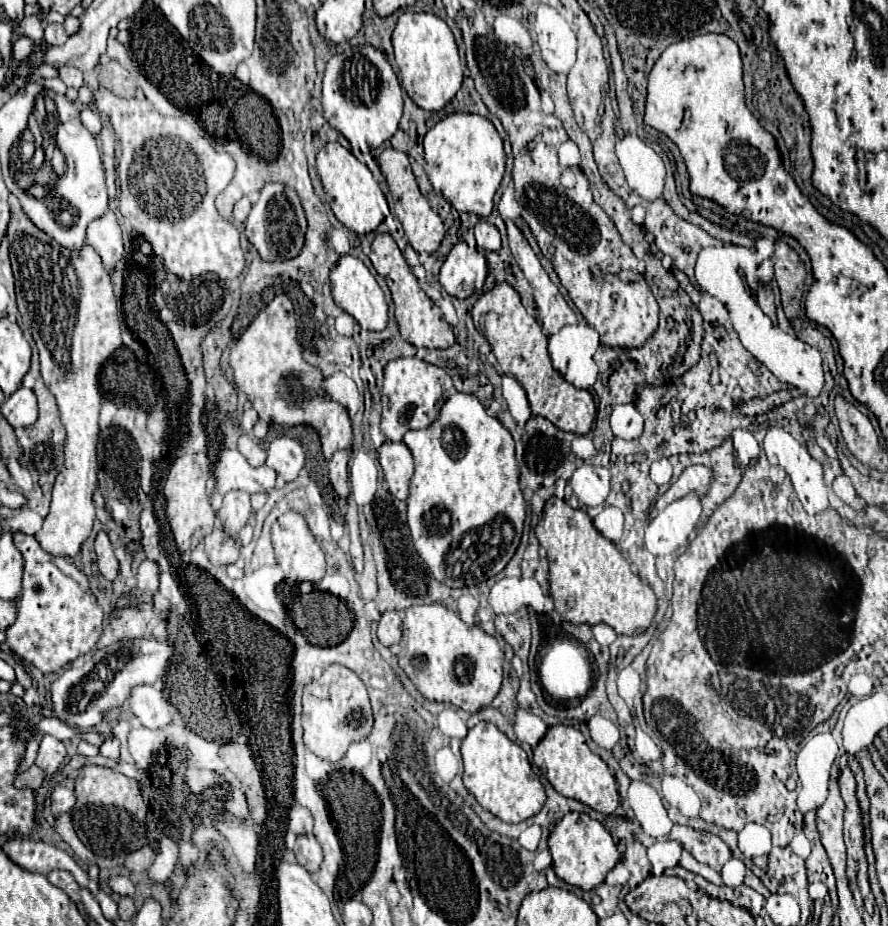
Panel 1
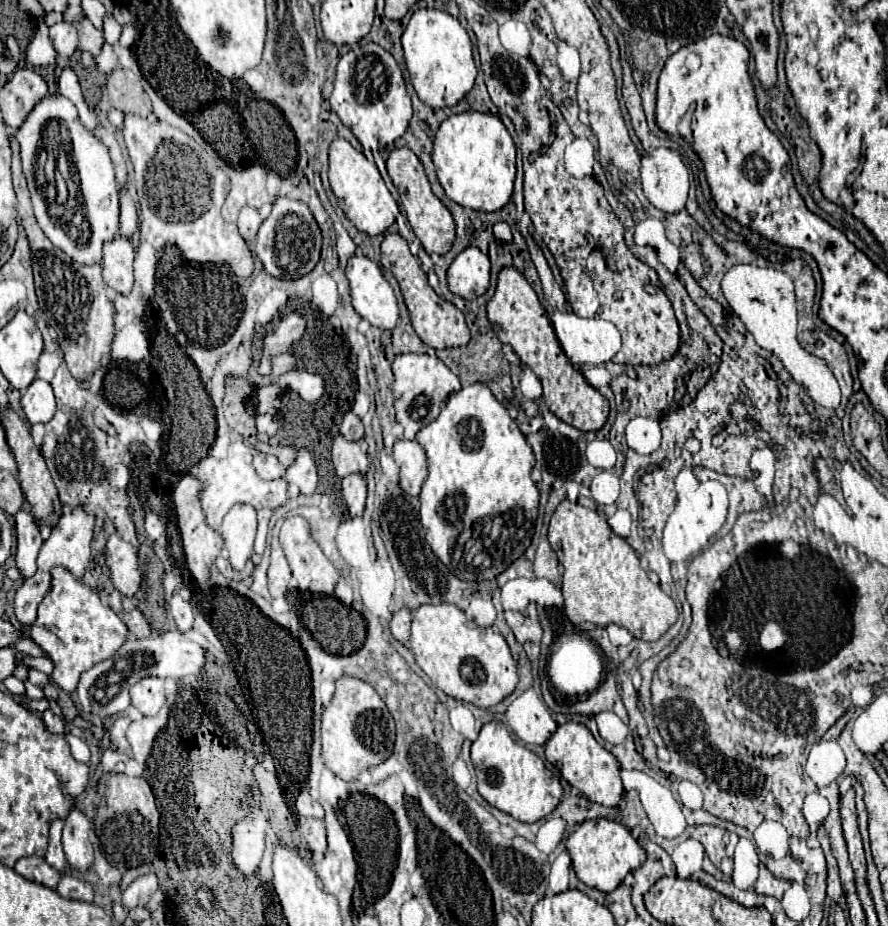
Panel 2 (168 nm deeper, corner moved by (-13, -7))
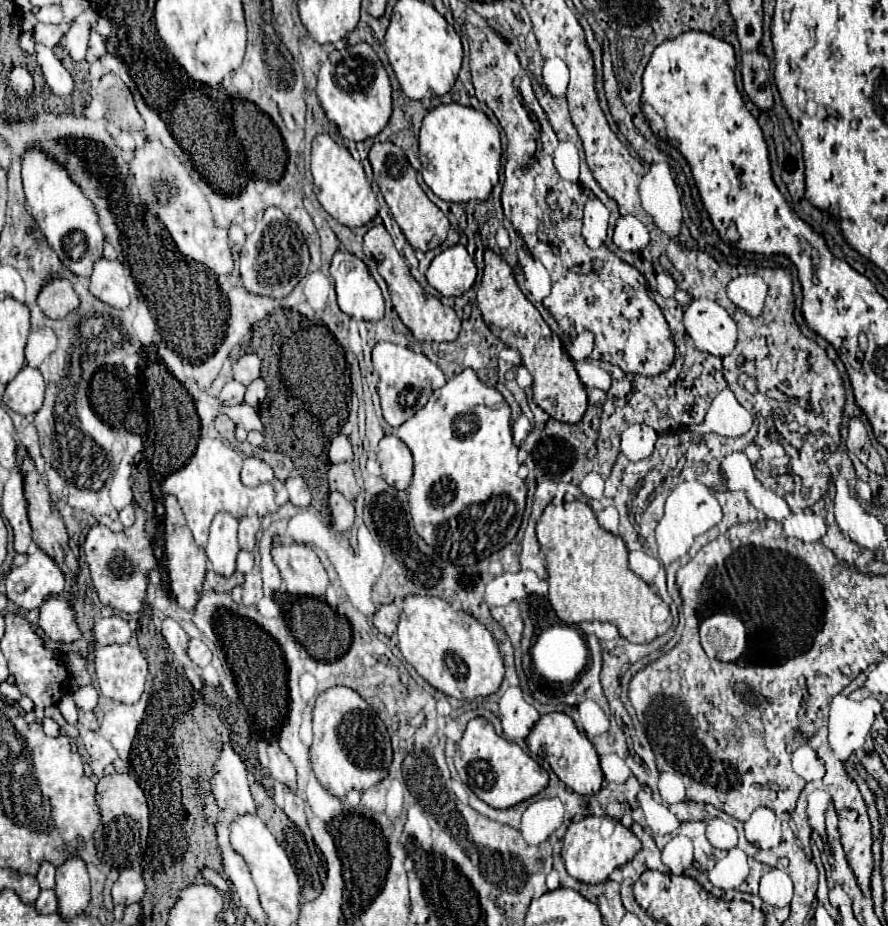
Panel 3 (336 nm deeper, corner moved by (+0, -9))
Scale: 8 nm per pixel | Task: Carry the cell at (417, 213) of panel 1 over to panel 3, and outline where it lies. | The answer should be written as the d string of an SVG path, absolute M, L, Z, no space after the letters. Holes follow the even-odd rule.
M374 142L368 156L370 156L372 170L374 170L374 180L378 182L380 192L382 192L394 220L398 222L400 230L404 232L406 240L410 242L410 246L416 250L422 250L422 252L438 248L446 240L450 222L444 216L444 212L436 204L432 204L426 196L426 192L420 188L420 184L416 180L416 170L406 160L402 148L398 148L392 142Z

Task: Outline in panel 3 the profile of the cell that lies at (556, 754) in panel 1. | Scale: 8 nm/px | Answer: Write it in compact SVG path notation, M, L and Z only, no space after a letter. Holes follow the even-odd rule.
M550 712L540 716L540 720L534 724L534 728L530 730L526 744L530 748L530 752L544 752L546 760L550 762L552 770L556 772L556 776L576 794L582 796L592 796L602 788L602 768L600 768L600 760L598 754L592 746L592 742L578 732L574 720L564 714L564 712Z

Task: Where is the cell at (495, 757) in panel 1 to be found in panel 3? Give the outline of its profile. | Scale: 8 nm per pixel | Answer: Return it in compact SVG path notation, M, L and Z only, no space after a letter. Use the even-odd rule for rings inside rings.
M474 718L468 722L466 732L456 748L454 766L460 780L492 808L510 808L548 786L548 772L516 742L498 736L494 726L484 718Z

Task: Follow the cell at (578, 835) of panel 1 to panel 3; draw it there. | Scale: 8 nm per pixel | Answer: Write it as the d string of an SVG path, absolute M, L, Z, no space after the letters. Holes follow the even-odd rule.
M586 816L580 822L572 822L566 830L562 844L562 860L568 874L588 884L604 882L612 874L612 870L630 862L638 854L638 848L642 848L642 842L634 836L630 828L624 828L618 820L606 816Z

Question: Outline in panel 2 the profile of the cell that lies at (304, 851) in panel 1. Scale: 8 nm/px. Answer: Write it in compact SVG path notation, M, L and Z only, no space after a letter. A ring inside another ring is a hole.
M303 820L301 824L303 838L307 840L307 846L313 854L323 856L327 852L327 840L325 840L325 824L323 820Z

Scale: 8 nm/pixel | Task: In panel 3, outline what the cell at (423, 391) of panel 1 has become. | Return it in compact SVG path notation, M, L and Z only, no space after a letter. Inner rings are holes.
M378 342L374 346L372 364L380 376L378 394L380 394L384 420L392 428L398 428L402 422L406 422L410 416L414 416L420 408L424 408L430 394L446 382L442 370L434 362L430 362L424 354L404 348L404 346L396 346L392 342Z

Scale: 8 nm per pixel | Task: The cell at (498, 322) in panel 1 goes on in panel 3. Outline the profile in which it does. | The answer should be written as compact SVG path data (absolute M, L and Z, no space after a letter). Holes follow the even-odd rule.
M486 250L484 252L484 262L486 262L486 268L484 268L484 276L482 276L482 282L480 282L480 288L478 288L478 308L484 316L484 322L486 326L492 330L494 336L498 336L506 346L510 348L516 348L522 356L522 366L528 368L528 372L532 374L534 378L534 402L544 410L548 412L552 418L560 420L560 422L568 422L568 424L576 424L584 412L586 412L586 404L588 404L588 398L586 398L586 390L584 390L584 384L580 382L578 378L578 372L574 368L574 362L570 360L568 352L566 352L566 346L564 342L550 330L550 326L542 320L540 312L532 306L532 302L522 294L522 290L518 288L516 280L514 280L514 274L512 274L512 268L506 260L502 260L498 254L494 254L492 250Z

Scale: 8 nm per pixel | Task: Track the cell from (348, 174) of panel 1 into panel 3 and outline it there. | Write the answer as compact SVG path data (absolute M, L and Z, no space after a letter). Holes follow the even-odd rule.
M318 134L312 140L312 176L312 186L318 202L336 222L348 228L356 228L364 226L378 214L378 200L372 192L370 182L366 180L362 164L352 158L348 148L338 146L328 134Z

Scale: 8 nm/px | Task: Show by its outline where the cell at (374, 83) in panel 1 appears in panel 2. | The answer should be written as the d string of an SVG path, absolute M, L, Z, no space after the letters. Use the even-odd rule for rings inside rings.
M373 42L353 48L341 56L329 102L339 120L355 134L361 146L369 148L371 152L379 152L381 148L399 140L413 116L411 98L407 94L401 68L385 48Z

